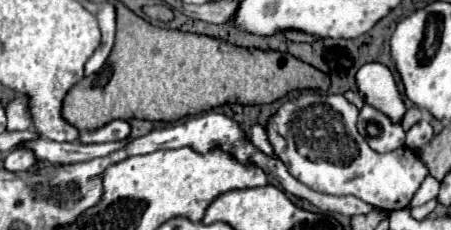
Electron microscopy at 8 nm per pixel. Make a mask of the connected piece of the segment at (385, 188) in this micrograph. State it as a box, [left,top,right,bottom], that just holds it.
[265,94,429,212]

